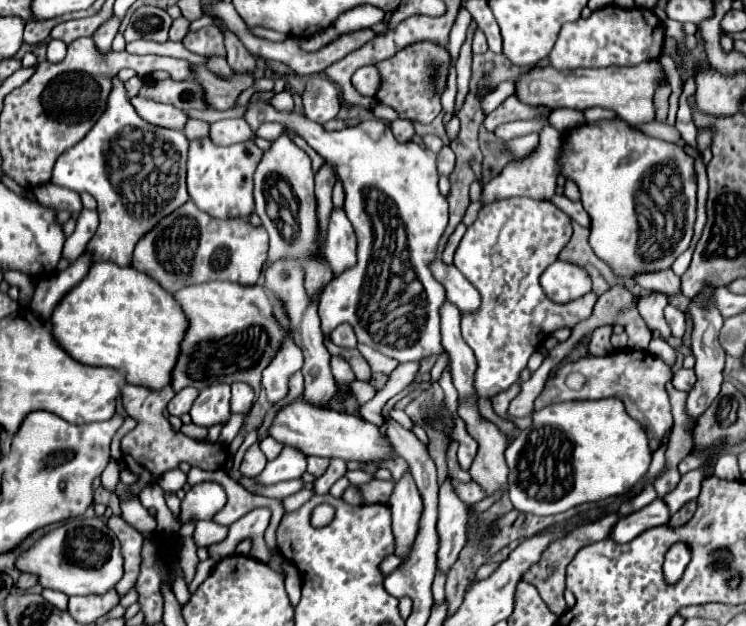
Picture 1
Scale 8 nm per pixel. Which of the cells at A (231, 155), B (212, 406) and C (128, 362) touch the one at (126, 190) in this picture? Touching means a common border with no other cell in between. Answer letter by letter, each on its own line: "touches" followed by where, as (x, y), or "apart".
A: touches (186, 172)
B: apart
C: touches (111, 262)

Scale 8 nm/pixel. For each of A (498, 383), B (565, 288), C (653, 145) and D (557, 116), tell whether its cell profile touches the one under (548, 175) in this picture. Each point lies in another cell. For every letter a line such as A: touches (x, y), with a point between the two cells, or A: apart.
A: touches (507, 197)
B: apart
C: touches (557, 154)
D: touches (555, 128)

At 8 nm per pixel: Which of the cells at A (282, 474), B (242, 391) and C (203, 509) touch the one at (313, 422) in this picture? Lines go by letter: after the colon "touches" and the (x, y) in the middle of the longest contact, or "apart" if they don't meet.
A: touches (297, 449)
B: apart
C: apart

